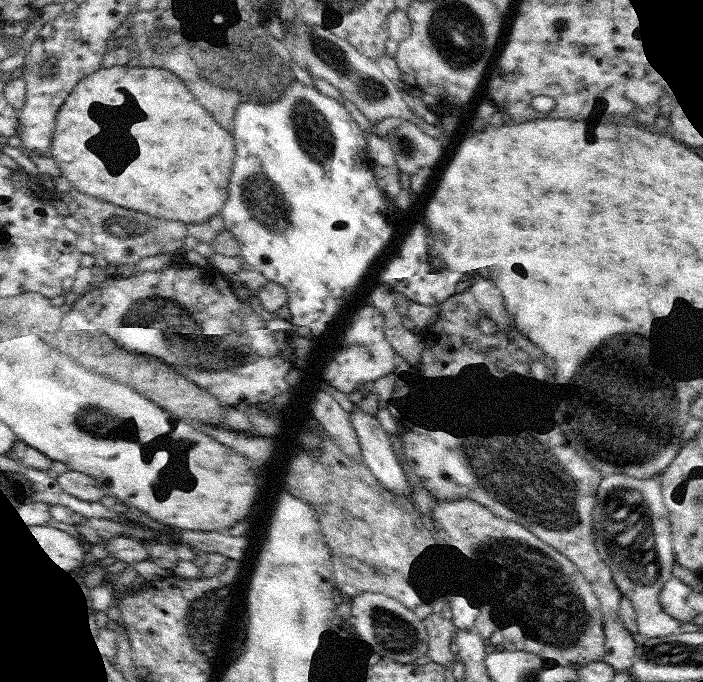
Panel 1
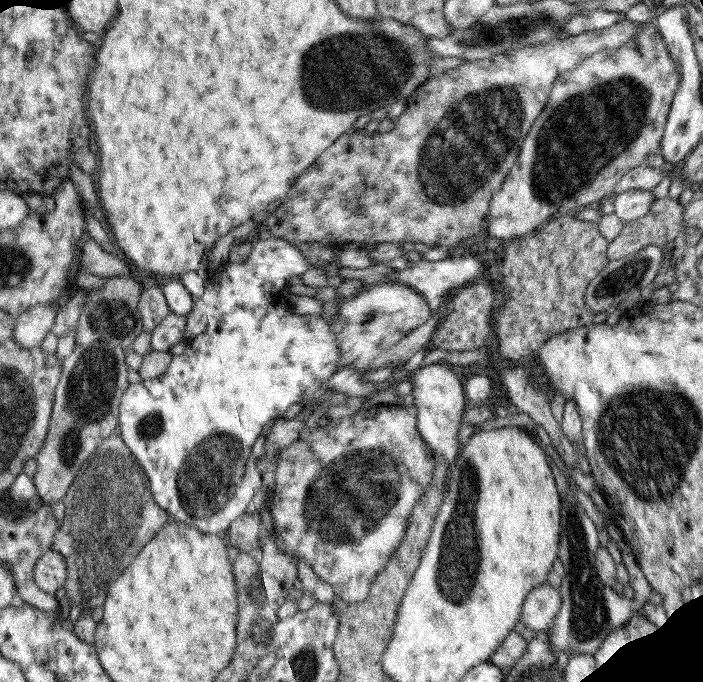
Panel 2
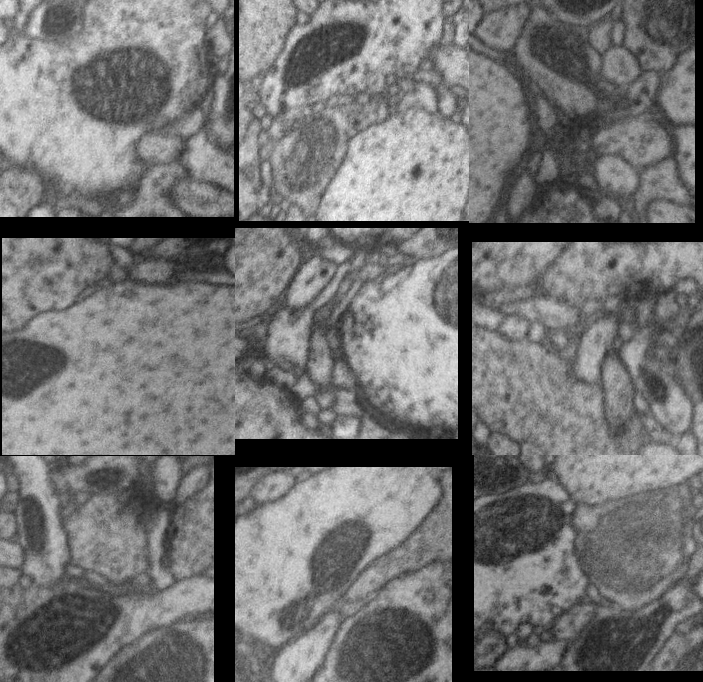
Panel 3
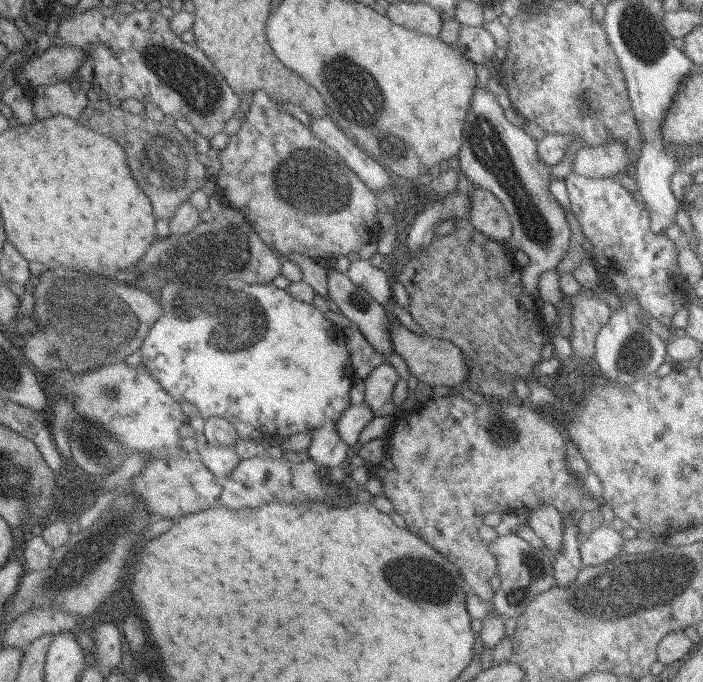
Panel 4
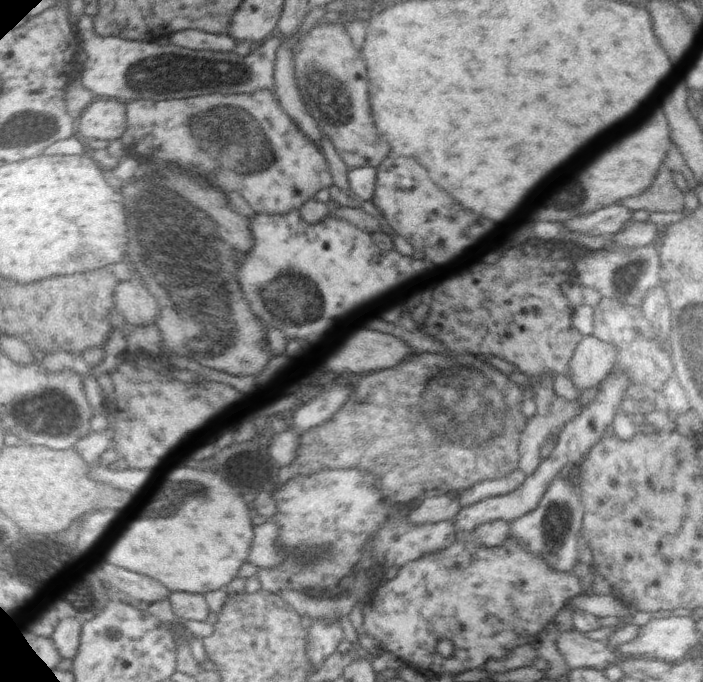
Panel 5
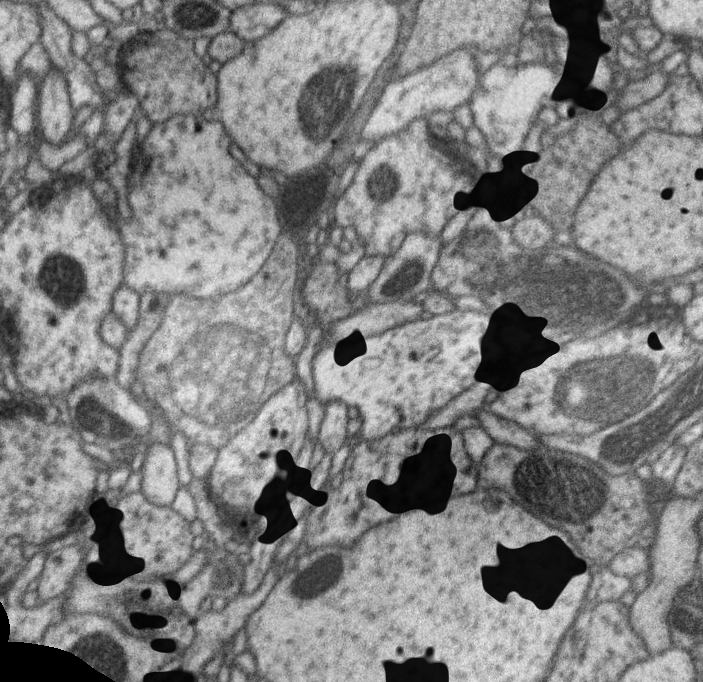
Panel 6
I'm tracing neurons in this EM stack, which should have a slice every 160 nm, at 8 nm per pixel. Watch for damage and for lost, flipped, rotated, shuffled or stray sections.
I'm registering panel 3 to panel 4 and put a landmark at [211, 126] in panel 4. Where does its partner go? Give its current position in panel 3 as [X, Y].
[276, 114]

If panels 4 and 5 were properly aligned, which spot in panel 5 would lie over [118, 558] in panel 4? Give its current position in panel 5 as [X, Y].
[365, 35]

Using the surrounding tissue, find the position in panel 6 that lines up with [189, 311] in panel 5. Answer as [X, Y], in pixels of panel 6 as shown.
[503, 258]

